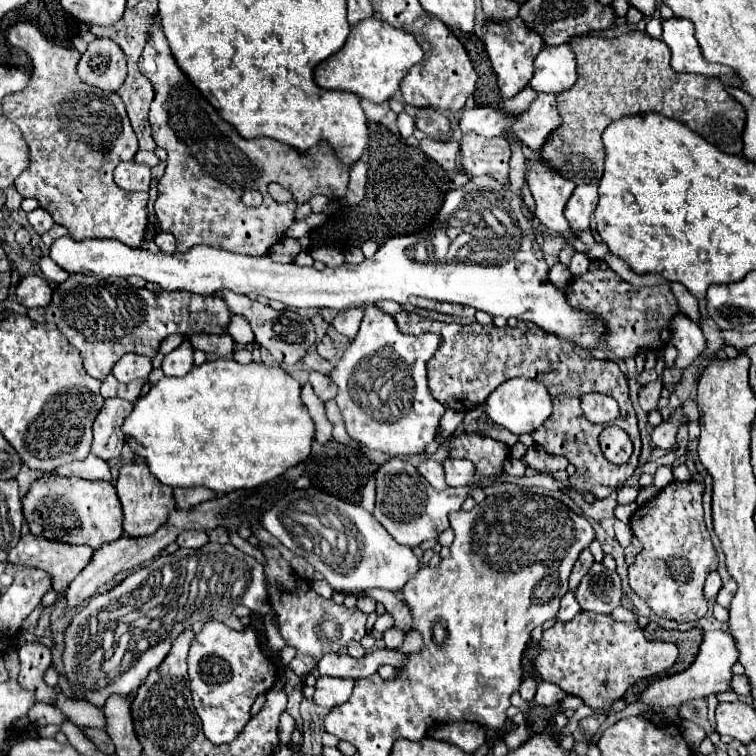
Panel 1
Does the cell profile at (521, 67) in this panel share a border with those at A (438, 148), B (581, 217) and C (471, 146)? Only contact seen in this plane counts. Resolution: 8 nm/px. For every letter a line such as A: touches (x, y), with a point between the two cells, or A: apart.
A: apart
B: apart
C: apart

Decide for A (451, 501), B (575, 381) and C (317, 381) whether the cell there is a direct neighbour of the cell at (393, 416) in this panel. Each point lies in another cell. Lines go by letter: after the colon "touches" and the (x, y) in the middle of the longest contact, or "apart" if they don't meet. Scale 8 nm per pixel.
A: touches (400, 457)
B: touches (427, 373)
C: touches (336, 386)

